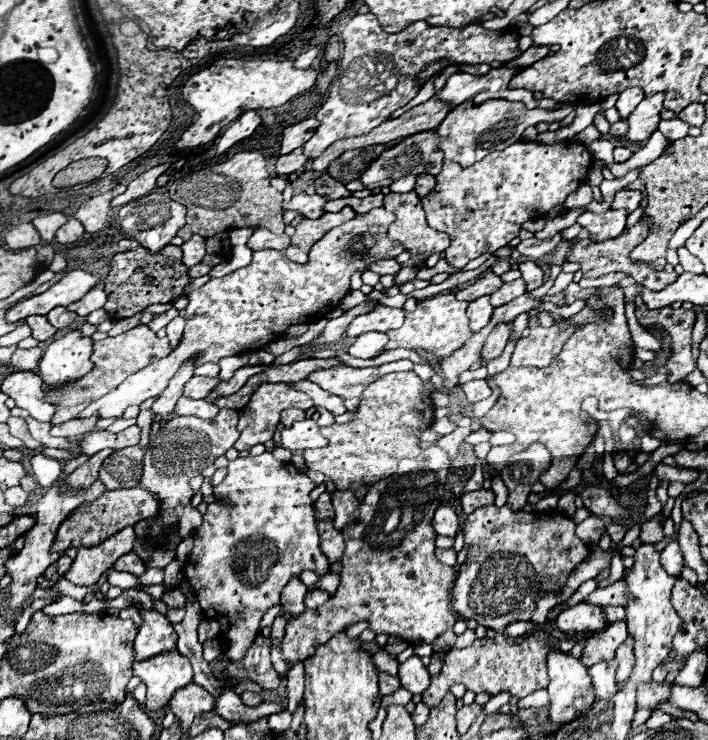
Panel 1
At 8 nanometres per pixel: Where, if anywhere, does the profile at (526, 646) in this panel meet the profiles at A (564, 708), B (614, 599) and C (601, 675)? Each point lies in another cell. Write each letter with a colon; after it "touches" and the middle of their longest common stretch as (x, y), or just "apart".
A: touches (547, 667)
B: apart
C: apart

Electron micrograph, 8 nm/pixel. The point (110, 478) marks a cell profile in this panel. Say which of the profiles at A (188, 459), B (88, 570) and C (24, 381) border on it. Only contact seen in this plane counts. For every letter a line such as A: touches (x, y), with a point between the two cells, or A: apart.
A: touches (141, 465)
B: apart
C: apart

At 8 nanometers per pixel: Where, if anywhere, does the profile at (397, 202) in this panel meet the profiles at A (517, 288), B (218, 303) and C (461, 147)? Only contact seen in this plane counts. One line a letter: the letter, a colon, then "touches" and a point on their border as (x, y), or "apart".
A: apart
B: touches (388, 228)
C: apart

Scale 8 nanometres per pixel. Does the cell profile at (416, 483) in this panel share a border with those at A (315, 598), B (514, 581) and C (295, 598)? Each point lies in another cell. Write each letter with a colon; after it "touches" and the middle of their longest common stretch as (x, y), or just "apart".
A: touches (319, 605)
B: touches (451, 598)
C: touches (297, 615)

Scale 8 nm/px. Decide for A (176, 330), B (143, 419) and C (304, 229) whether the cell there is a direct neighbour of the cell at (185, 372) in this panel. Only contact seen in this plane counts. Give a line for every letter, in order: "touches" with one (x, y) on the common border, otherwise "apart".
A: apart
B: touches (151, 409)
C: apart

